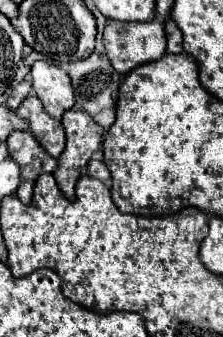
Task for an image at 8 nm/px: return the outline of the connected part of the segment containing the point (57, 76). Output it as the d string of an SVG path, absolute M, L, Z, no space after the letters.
M40 60L32 64L30 76L32 76L32 88L36 96L42 100L44 110L52 118L60 120L62 114L74 106L74 92L66 72L62 72L58 66Z

